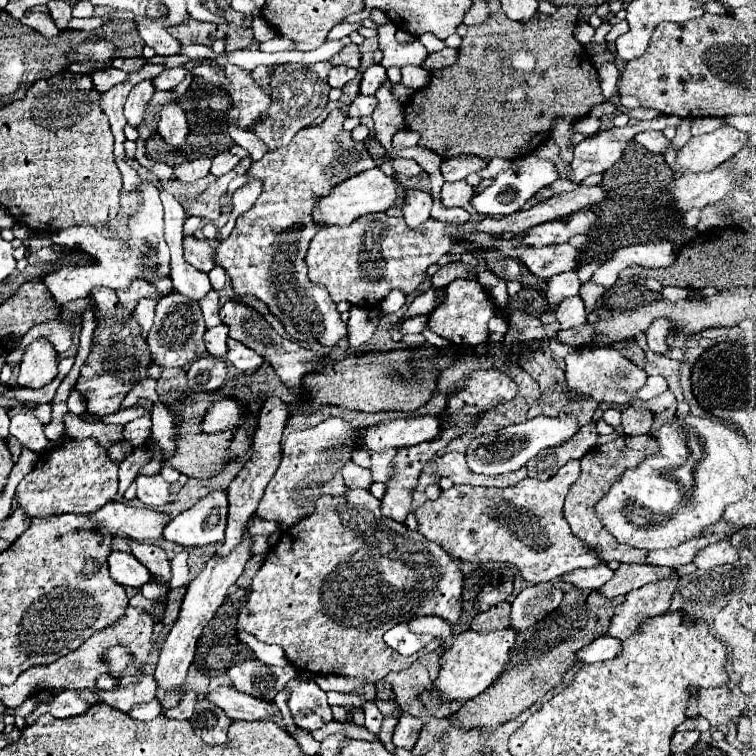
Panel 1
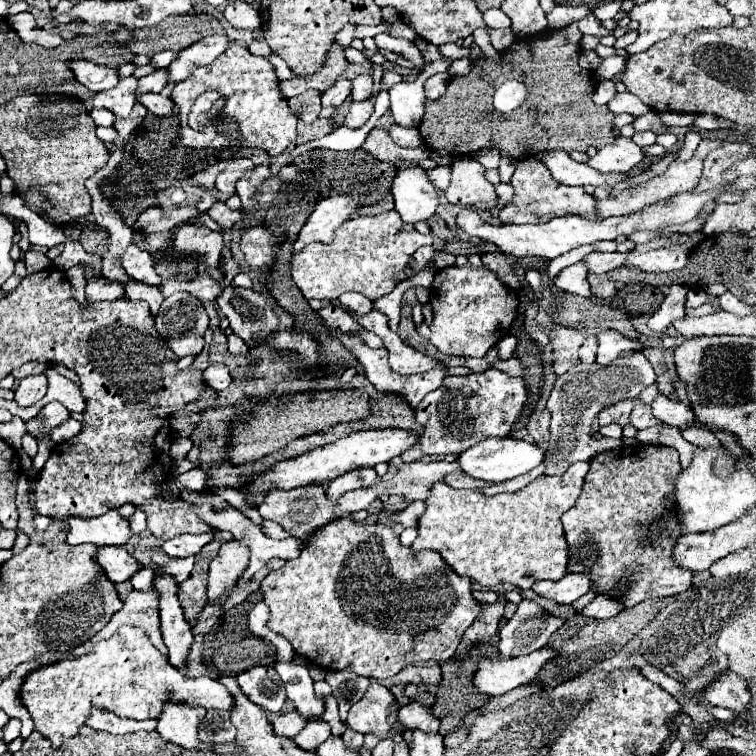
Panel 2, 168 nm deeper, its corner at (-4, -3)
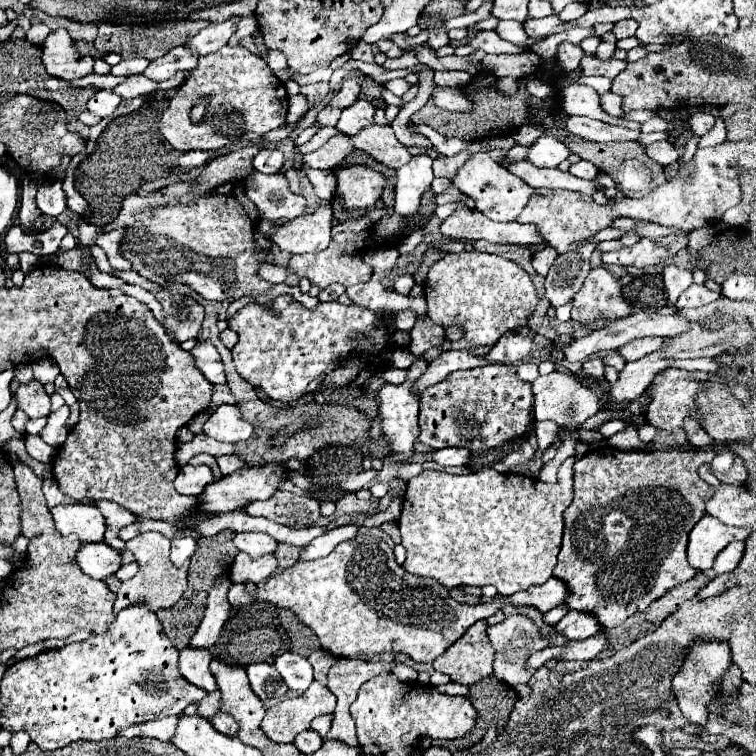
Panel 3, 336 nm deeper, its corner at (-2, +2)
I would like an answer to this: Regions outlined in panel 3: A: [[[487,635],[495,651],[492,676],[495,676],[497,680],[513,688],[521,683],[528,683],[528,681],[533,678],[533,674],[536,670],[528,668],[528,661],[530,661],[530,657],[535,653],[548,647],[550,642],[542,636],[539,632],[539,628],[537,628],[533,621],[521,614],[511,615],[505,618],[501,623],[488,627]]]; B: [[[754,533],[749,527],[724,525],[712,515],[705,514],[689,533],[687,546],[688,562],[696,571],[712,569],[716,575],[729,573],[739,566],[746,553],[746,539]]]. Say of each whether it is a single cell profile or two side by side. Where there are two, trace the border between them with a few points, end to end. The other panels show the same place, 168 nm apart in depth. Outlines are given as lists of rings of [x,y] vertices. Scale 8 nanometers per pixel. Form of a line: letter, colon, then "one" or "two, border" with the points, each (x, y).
A: one
B: two, border (745, 541), (732, 541), (714, 559), (712, 568)

